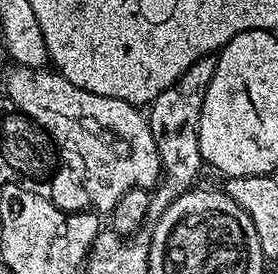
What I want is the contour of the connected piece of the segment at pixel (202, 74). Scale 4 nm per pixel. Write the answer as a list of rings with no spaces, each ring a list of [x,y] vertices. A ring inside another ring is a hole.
[[[213,55],[202,56],[168,90],[164,90],[148,105],[148,119],[152,130],[152,142],[156,142],[156,150],[160,154],[162,175],[150,197],[149,215],[156,218],[176,198],[191,191],[199,183],[198,175],[204,169],[204,161],[200,154],[200,110],[204,106],[204,94],[208,94],[208,86],[216,74],[217,59]]]

